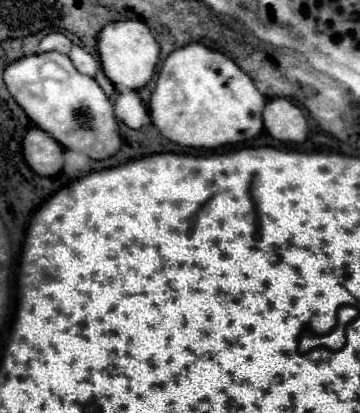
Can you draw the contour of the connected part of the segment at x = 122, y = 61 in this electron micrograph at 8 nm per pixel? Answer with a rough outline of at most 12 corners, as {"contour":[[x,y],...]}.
{"contour":[[142,20],[110,22],[98,52],[112,84],[140,90],[160,46]]}

